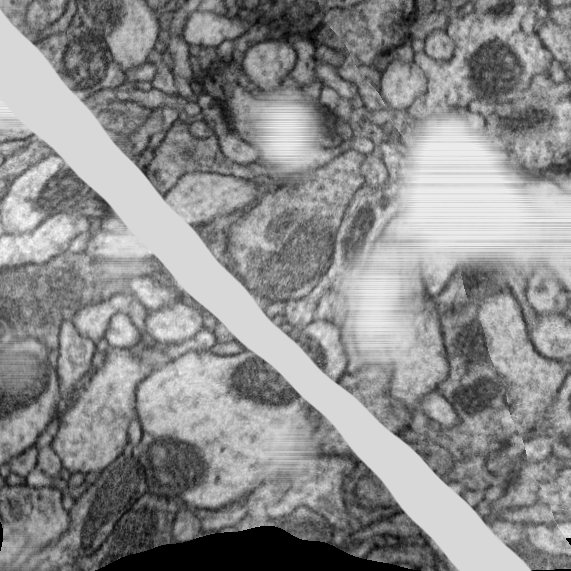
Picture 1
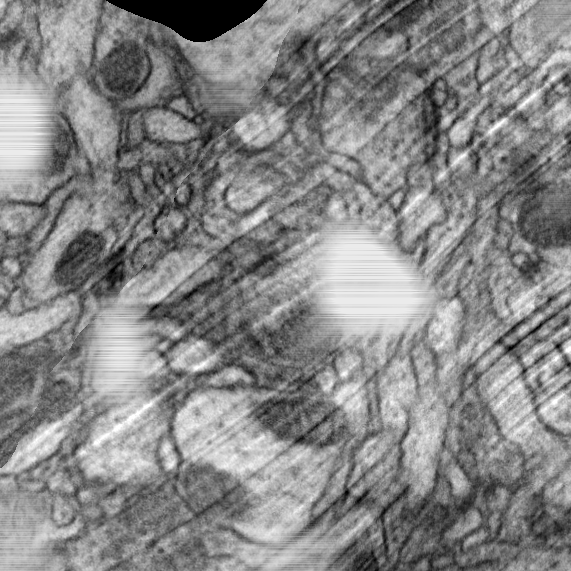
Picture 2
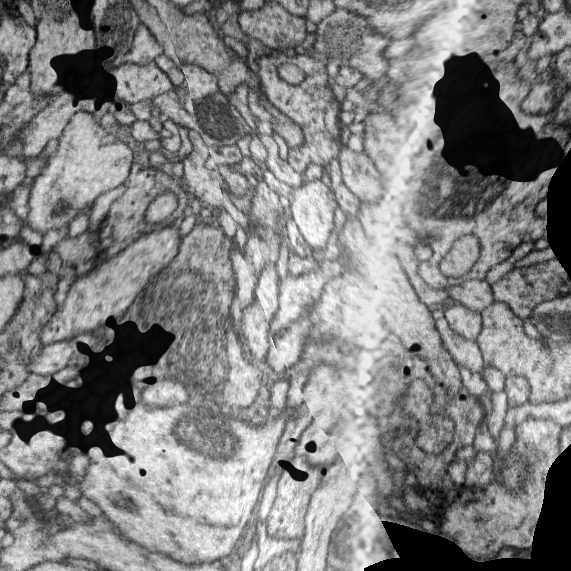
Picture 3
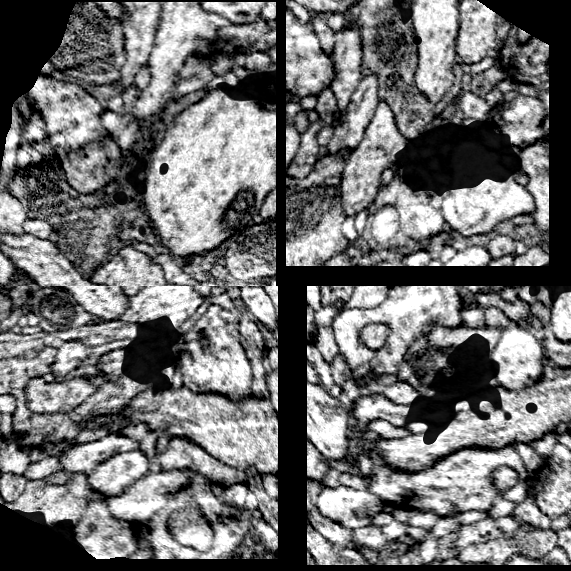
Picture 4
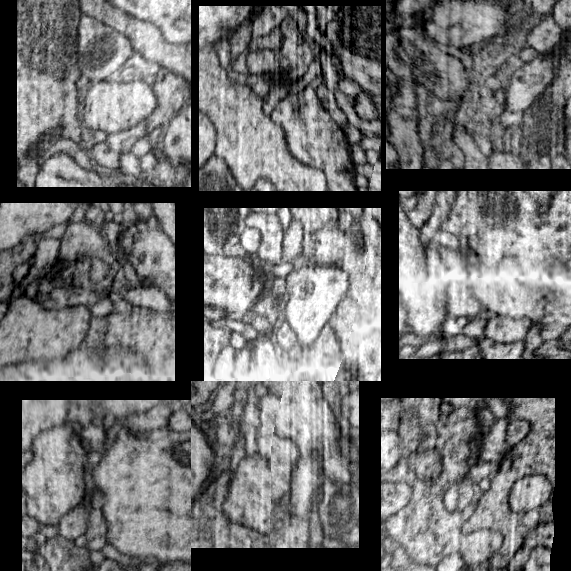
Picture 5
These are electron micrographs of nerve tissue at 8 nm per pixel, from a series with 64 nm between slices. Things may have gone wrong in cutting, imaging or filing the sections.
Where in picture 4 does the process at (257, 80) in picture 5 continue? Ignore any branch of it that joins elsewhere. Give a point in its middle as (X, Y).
(544, 444)

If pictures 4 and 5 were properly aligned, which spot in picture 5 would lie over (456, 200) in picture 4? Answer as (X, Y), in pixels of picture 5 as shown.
(51, 222)

